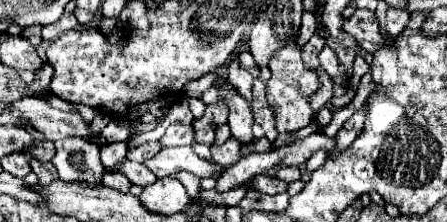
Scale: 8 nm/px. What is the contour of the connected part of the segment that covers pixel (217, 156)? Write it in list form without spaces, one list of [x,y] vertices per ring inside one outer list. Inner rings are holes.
[[[230,138],[220,148],[212,148],[212,160],[218,162],[218,166],[222,166],[226,170],[226,168],[230,168],[232,164],[236,164],[242,158],[240,148],[242,146],[238,146],[238,140],[236,138]]]

